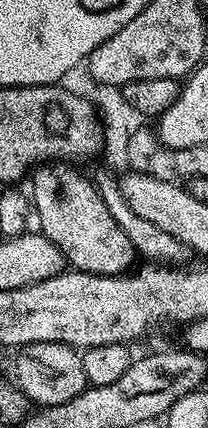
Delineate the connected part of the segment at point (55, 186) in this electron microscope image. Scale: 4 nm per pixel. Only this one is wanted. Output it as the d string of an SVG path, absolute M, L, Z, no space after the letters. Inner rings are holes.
M54 161L38 166L32 172L31 207L35 219L41 222L40 234L60 249L70 268L92 275L126 274L138 262L137 251L127 233L115 225L115 217L111 217L107 205L103 205L96 182L90 176L88 179L80 175L73 167L76 166L65 161Z

